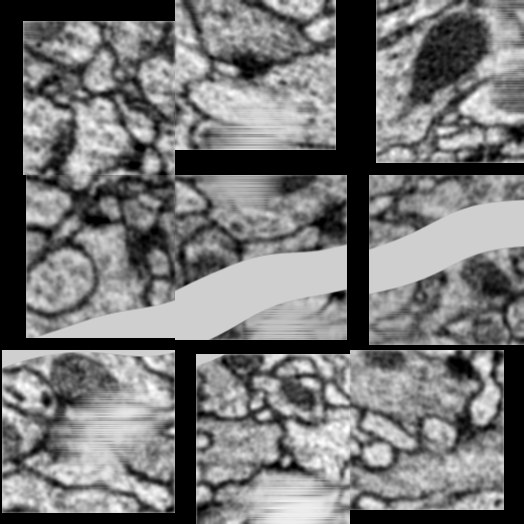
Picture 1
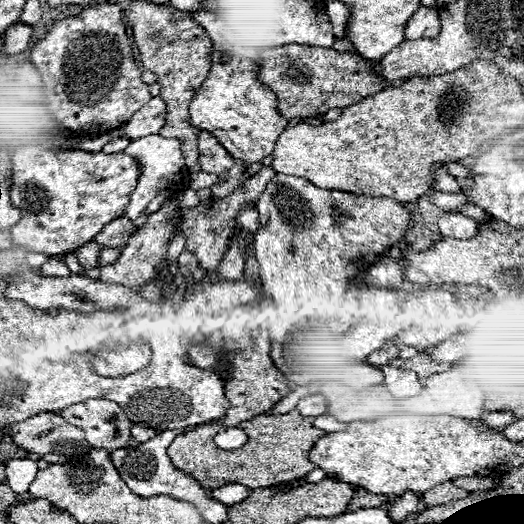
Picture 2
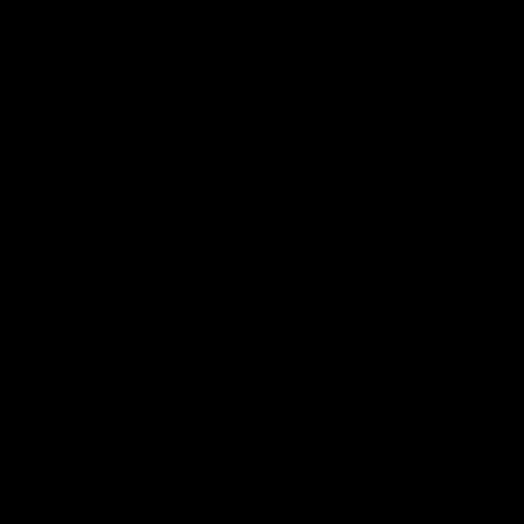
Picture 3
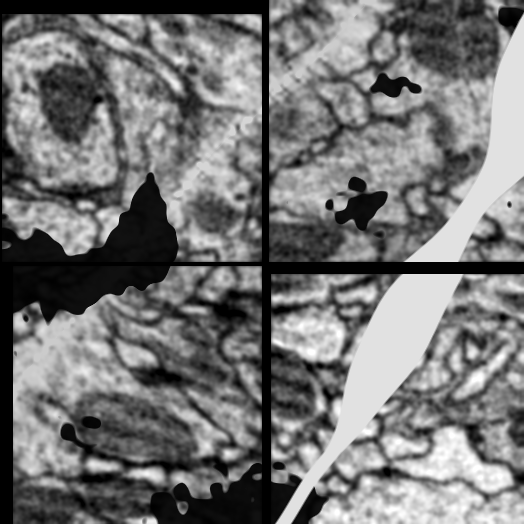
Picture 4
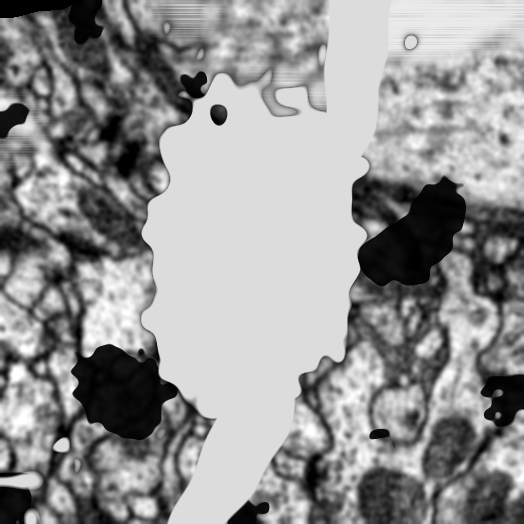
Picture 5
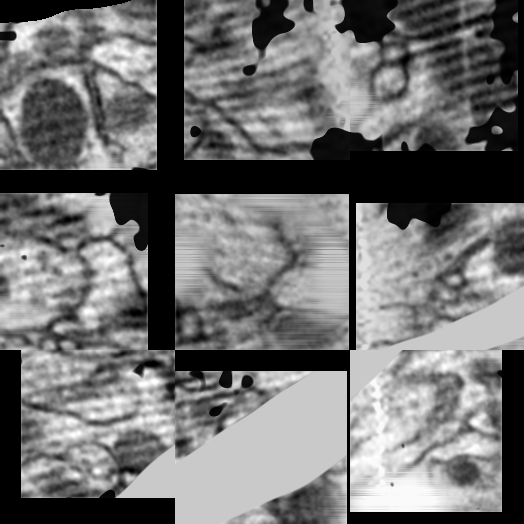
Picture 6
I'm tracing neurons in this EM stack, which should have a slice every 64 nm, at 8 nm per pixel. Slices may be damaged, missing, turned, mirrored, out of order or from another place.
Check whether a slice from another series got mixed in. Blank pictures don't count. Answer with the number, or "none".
5

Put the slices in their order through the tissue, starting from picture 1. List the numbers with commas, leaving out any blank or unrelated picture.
1, 6, 2, 4

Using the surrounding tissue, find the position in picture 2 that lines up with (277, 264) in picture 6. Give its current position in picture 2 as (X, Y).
(277, 127)

